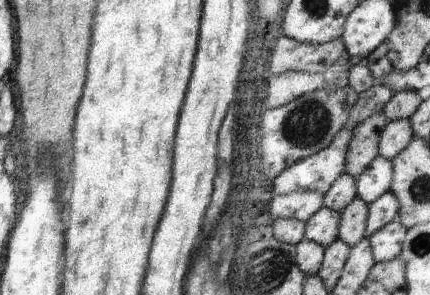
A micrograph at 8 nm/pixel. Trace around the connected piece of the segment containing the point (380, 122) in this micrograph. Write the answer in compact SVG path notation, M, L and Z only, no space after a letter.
M380 112L372 114L354 128L347 151L345 173L357 178L379 156L379 141L389 122L386 115Z

